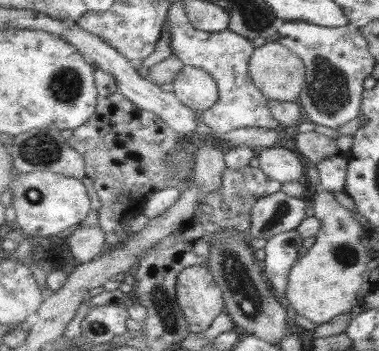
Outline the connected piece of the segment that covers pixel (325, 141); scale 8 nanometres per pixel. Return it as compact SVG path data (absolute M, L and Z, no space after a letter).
M314 130L298 133L294 137L298 151L308 164L315 165L325 157L341 153L335 138L321 135L321 133L316 133Z

